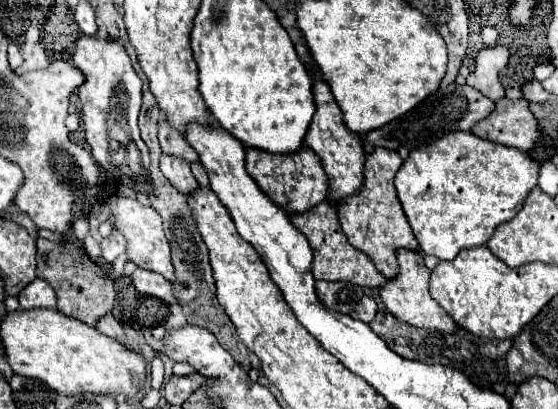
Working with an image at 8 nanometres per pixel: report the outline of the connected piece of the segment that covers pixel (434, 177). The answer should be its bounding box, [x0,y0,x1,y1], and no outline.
[394,132,540,260]

